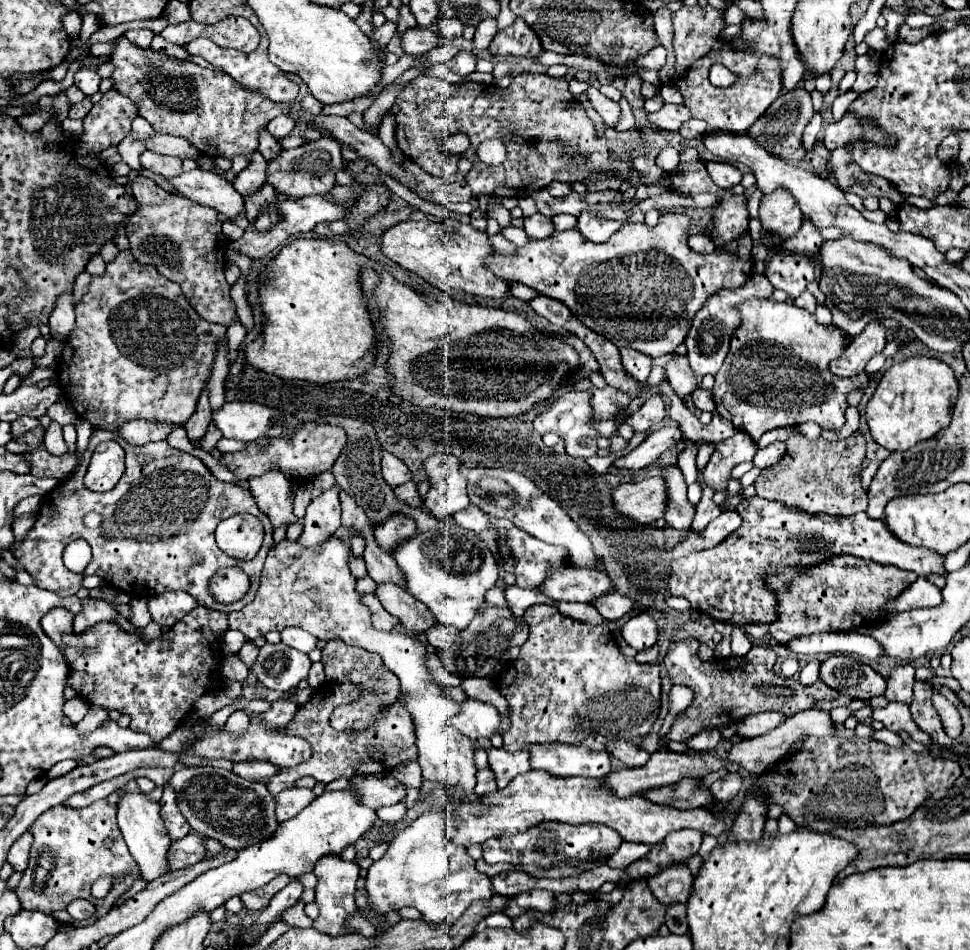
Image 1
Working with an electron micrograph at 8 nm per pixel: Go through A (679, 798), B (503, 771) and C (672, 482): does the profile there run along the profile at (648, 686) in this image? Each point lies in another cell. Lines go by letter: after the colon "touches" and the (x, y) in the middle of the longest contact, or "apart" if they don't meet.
A: apart
B: touches (514, 751)
C: apart

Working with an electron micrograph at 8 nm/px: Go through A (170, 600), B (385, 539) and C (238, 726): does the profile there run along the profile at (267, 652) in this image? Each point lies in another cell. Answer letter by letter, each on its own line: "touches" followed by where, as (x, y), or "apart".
A: apart
B: apart
C: apart

